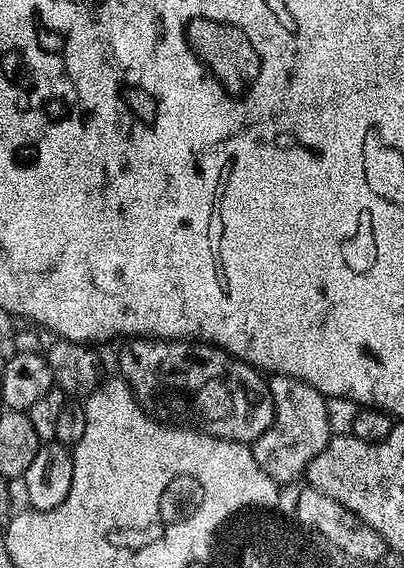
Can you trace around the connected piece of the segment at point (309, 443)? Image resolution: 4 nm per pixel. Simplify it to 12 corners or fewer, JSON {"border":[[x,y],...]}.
{"border":[[271,375],[274,421],[252,447],[279,486],[302,480],[330,441],[308,382]]}

